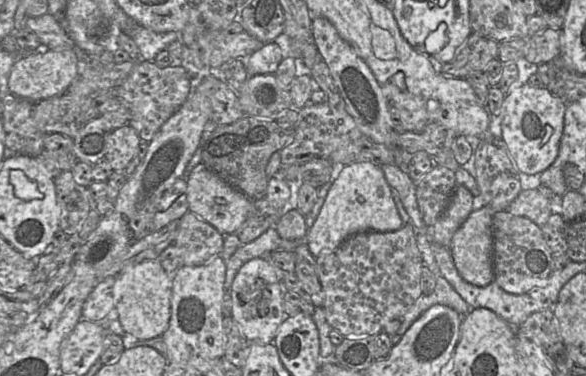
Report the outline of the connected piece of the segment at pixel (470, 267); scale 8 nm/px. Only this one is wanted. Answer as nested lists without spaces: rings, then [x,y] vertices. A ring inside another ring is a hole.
[[[490,207],[473,209],[451,240],[450,251],[458,273],[465,281],[475,286],[486,286],[494,280],[492,217],[495,212],[497,211]]]

